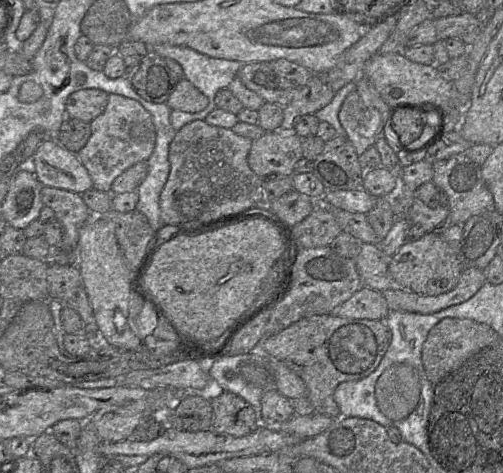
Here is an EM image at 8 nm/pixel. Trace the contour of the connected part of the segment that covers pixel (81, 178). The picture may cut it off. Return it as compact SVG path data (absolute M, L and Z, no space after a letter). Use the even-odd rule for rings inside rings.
M44 139L33 154L29 167L42 186L82 194L93 182L77 154L63 148L55 139Z

